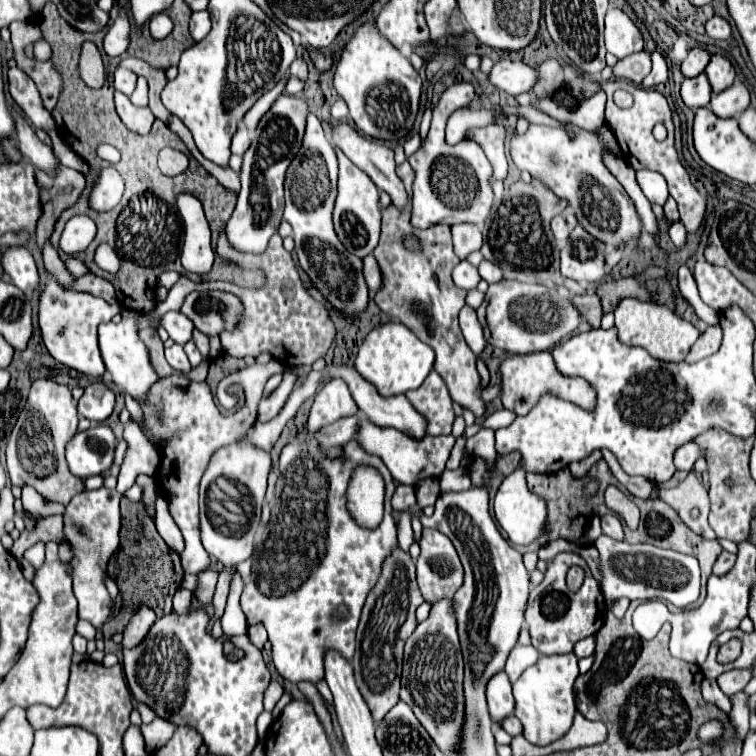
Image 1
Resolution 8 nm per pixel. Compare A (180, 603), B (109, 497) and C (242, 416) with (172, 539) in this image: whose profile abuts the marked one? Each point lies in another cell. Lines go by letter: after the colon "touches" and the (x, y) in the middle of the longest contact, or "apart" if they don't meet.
A: apart
B: apart
C: touches (172, 517)

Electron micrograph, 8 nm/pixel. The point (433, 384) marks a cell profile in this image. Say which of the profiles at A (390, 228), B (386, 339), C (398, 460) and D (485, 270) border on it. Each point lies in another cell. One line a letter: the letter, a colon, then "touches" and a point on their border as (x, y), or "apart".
A: touches (444, 383)
B: touches (421, 383)
C: touches (436, 435)
D: apart

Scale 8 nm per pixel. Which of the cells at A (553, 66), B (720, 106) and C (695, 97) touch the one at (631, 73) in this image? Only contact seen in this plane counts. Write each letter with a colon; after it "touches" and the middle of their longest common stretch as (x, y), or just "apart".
A: apart
B: apart
C: apart

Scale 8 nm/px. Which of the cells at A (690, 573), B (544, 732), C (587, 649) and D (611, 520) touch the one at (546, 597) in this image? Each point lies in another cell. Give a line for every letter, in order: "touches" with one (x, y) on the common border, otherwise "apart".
A: touches (602, 595)
B: touches (557, 653)
C: touches (582, 639)
D: apart

